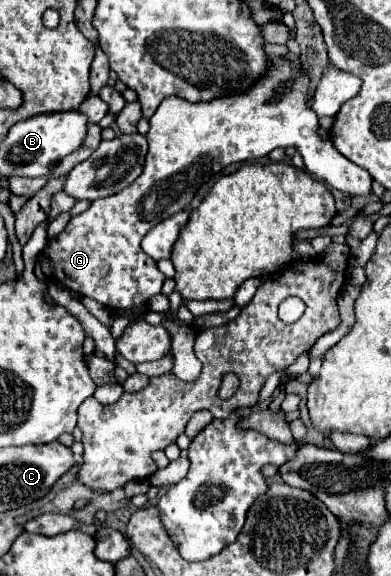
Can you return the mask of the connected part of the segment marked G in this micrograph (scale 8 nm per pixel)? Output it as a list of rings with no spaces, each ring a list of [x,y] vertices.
[[[279,57],[271,59],[265,73],[243,93],[199,103],[191,103],[173,95],[165,97],[157,107],[155,115],[149,119],[149,151],[145,157],[143,173],[137,177],[137,181],[133,181],[121,193],[91,201],[89,209],[75,215],[67,223],[63,233],[51,239],[45,247],[45,253],[53,261],[53,279],[71,291],[77,291],[79,295],[97,299],[107,309],[133,309],[147,305],[147,301],[153,295],[161,293],[165,275],[159,271],[157,261],[151,259],[145,251],[141,251],[143,235],[159,221],[185,209],[191,203],[199,185],[207,181],[207,177],[219,173],[223,167],[231,163],[265,157],[275,147],[295,147],[305,161],[305,169],[321,181],[329,183],[331,187],[347,195],[369,195],[369,173],[365,173],[365,169],[361,169],[359,165],[353,165],[347,157],[341,157],[341,153],[333,149],[333,143],[319,135],[319,119],[309,107],[309,81],[311,77],[303,65],[297,67],[295,63],[289,63],[285,57]]]

